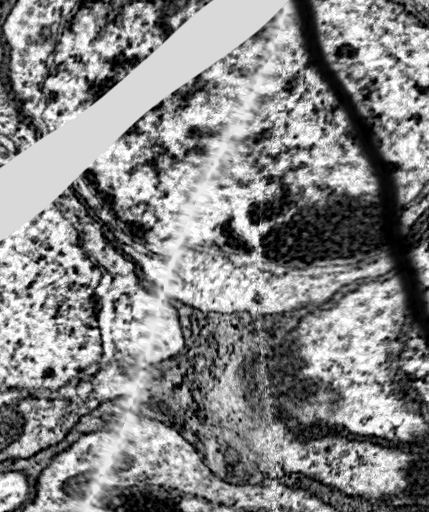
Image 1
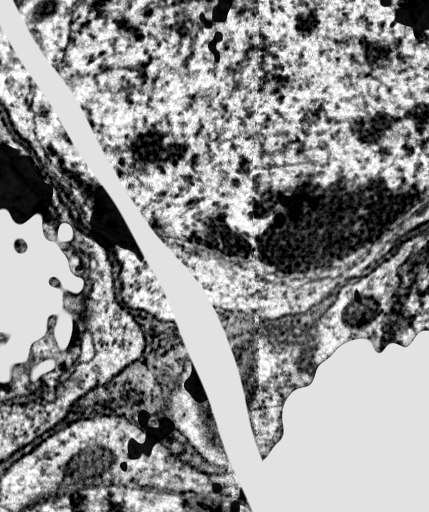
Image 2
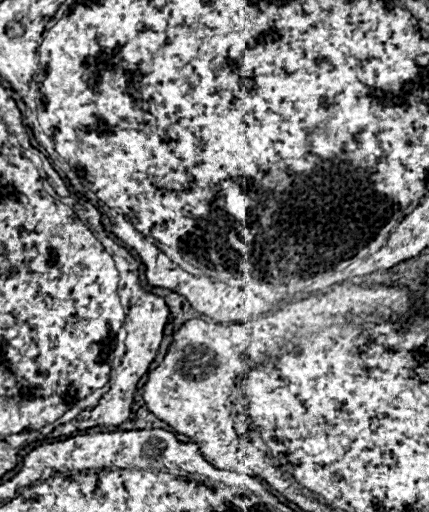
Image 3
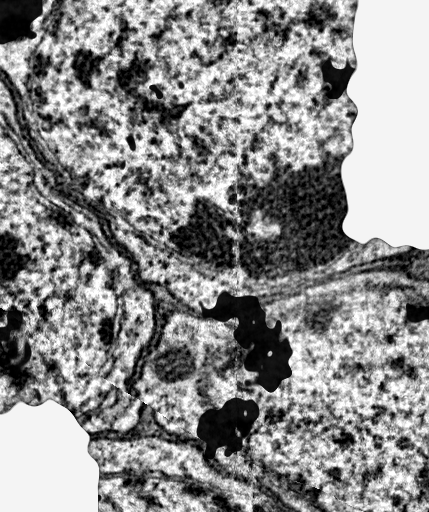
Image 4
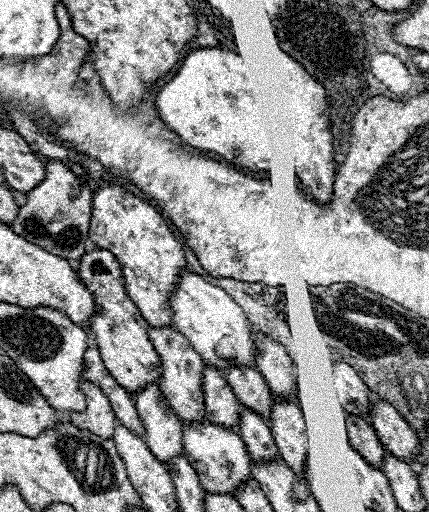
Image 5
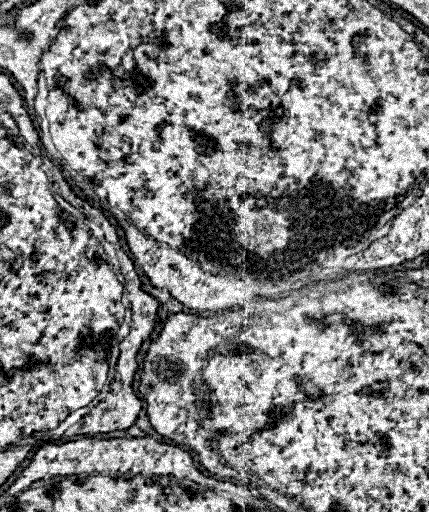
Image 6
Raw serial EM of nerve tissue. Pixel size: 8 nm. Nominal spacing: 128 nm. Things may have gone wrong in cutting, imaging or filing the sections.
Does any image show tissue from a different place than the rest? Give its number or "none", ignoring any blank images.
5

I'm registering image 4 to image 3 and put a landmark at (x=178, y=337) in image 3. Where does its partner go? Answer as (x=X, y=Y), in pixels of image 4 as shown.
(x=170, y=333)

